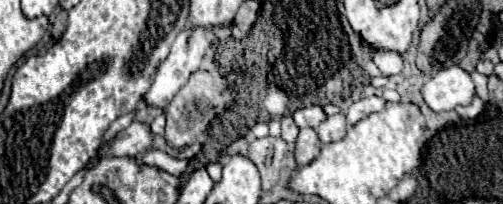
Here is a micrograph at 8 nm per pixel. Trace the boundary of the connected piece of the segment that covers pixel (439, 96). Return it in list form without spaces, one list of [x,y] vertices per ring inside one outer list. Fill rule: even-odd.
[[[452,65],[430,77],[422,95],[432,111],[452,111],[458,105],[470,105],[476,95],[476,87],[470,73]]]

